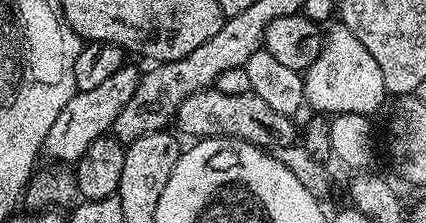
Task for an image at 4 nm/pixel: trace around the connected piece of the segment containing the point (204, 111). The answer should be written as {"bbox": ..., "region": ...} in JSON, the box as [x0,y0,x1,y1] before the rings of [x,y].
{"bbox":[175,88,299,148],"region":[[[215,88],[200,90],[192,94],[179,106],[175,126],[182,135],[190,134],[190,139],[203,138],[241,138],[252,146],[276,148],[292,146],[298,141],[299,126],[288,114],[280,114],[272,110],[259,96],[252,92],[239,96],[227,96],[227,92],[219,92]]]}

